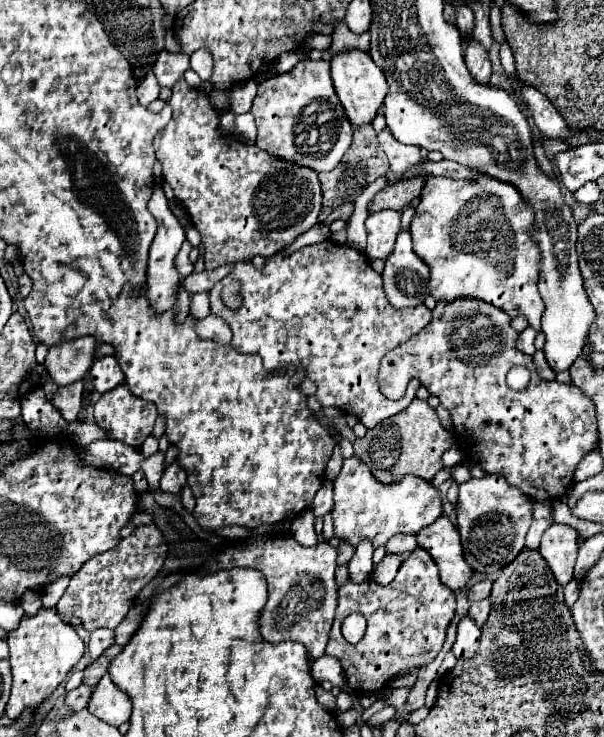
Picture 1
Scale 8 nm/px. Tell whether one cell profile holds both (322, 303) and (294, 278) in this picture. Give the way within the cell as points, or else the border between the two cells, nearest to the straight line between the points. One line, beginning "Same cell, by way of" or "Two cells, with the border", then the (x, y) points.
Same cell, by way of (315, 303), (310, 297)

